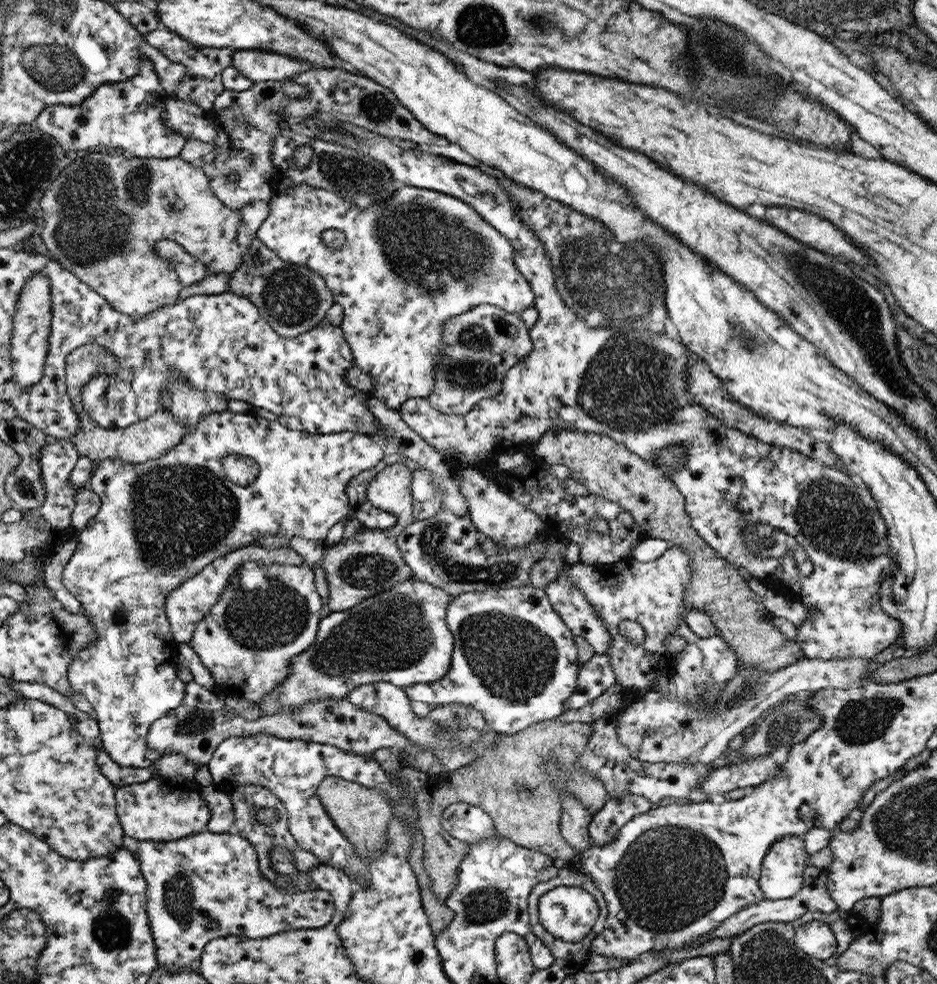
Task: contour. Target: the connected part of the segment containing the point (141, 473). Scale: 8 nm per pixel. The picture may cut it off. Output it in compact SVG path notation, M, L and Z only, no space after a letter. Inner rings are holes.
M230 410L218 411L210 413L210 415L202 418L198 425L190 431L186 430L186 434L181 437L181 441L170 449L166 454L159 459L148 460L142 464L126 464L122 460L104 460L98 462L99 466L90 476L90 490L100 498L102 502L100 511L97 516L90 519L88 526L80 531L78 544L75 548L75 553L71 556L68 564L64 567L62 573L62 582L68 588L68 591L81 602L84 616L92 622L92 630L96 632L95 640L87 644L86 650L84 647L80 649L78 657L69 666L69 680L72 684L72 690L76 693L84 695L84 698L90 702L94 710L94 717L98 720L100 727L100 736L98 743L106 751L106 754L112 757L114 762L123 767L150 767L154 761L160 759L158 750L150 750L150 746L146 739L149 738L150 727L158 719L169 714L176 707L180 707L182 700L186 696L186 684L180 678L180 655L177 642L173 637L172 628L170 628L169 616L166 615L166 596L170 590L174 590L178 584L186 582L202 571L213 560L226 556L228 552L234 552L238 548L250 546L250 544L258 543L258 538L262 536L298 536L304 540L318 540L323 542L328 536L329 531L336 529L338 524L346 519L348 512L348 496L346 495L346 486L354 476L358 476L362 471L369 470L377 466L382 458L386 455L385 446L379 443L375 438L362 433L340 431L336 433L325 433L312 435L305 431L290 430L285 428L281 420L269 422L267 419L260 416L250 415L246 413L235 413ZM231 454L239 454L253 458L258 463L260 472L257 480L249 487L234 484L233 481L226 476L222 459Z

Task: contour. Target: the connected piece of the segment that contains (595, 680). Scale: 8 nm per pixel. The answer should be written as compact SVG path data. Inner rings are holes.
M606 654L595 655L580 667L576 688L568 698L568 709L576 710L588 706L590 702L602 696L607 688L617 682L610 658Z

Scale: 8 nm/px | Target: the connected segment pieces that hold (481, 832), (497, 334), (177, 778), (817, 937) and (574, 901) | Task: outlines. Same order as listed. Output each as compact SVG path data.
M465 802L449 804L442 813L441 824L446 832L468 845L498 837L489 813Z
M478 305L442 325L442 347L433 365L433 390L425 399L444 414L466 415L483 399L492 399L503 390L506 374L532 352L529 328L519 314L494 305Z
M159 775L143 783L116 787L117 815L124 828L124 836L140 841L172 841L206 831L206 824L210 822L210 808L200 795L202 787L196 780L182 775Z
M818 921L800 925L796 929L794 942L809 957L818 960L830 958L837 948L834 933L826 923Z
M558 886L558 888L548 890L544 896L540 896L538 913L542 927L552 933L554 938L566 942L580 942L590 933L599 918L599 907L594 901L594 896L584 889L574 886Z

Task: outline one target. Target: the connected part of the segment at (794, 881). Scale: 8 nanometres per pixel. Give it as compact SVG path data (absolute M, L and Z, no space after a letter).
M800 835L784 836L771 846L762 863L759 879L764 899L790 898L800 891L809 856Z

